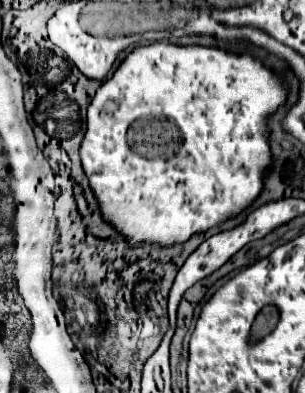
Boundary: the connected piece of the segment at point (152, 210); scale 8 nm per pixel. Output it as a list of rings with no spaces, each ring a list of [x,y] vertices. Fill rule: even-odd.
[[[154,42],[146,46],[136,46],[116,68],[110,80],[106,80],[94,94],[88,106],[88,120],[86,120],[86,134],[80,144],[80,158],[82,158],[82,168],[84,174],[88,176],[90,188],[94,192],[94,198],[98,202],[102,220],[112,226],[128,244],[128,248],[136,248],[140,244],[156,244],[156,246],[174,246],[174,244],[184,244],[190,240],[194,234],[202,234],[214,226],[220,226],[220,222],[236,218],[240,212],[244,212],[262,192],[264,178],[274,166],[274,154],[270,148],[270,126],[268,118],[284,106],[288,100],[288,88],[284,86],[284,80],[280,74],[276,74],[270,66],[262,64],[254,54],[250,52],[226,52],[218,48],[208,48],[202,44],[190,44],[190,46],[180,46],[180,44],[170,44],[170,42]],[[196,194],[204,194],[204,198],[212,196],[210,200],[204,200],[204,206],[184,206],[184,200],[194,200]]]

